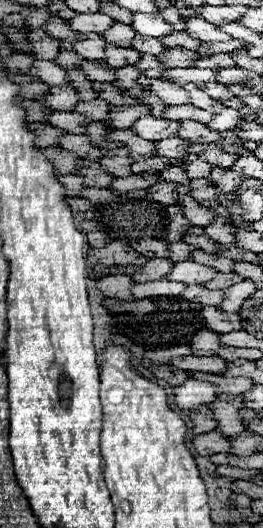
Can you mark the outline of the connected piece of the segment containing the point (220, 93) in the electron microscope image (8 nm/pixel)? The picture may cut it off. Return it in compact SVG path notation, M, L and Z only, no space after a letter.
M208 82L202 86L202 89L215 100L227 100L233 97L230 92L227 91L226 85L216 82Z

